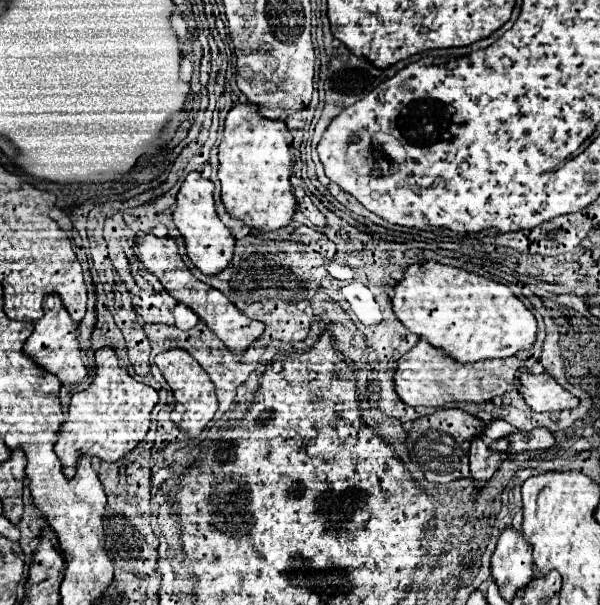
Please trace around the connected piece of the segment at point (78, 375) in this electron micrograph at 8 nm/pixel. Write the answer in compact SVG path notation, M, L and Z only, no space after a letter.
M50 294L48 298L44 298L44 316L34 324L34 332L24 342L22 352L28 358L32 358L40 368L44 368L48 374L54 374L62 384L78 384L88 374L88 368L82 364L82 358L80 358L78 328L72 322L70 314L64 310L56 294Z

